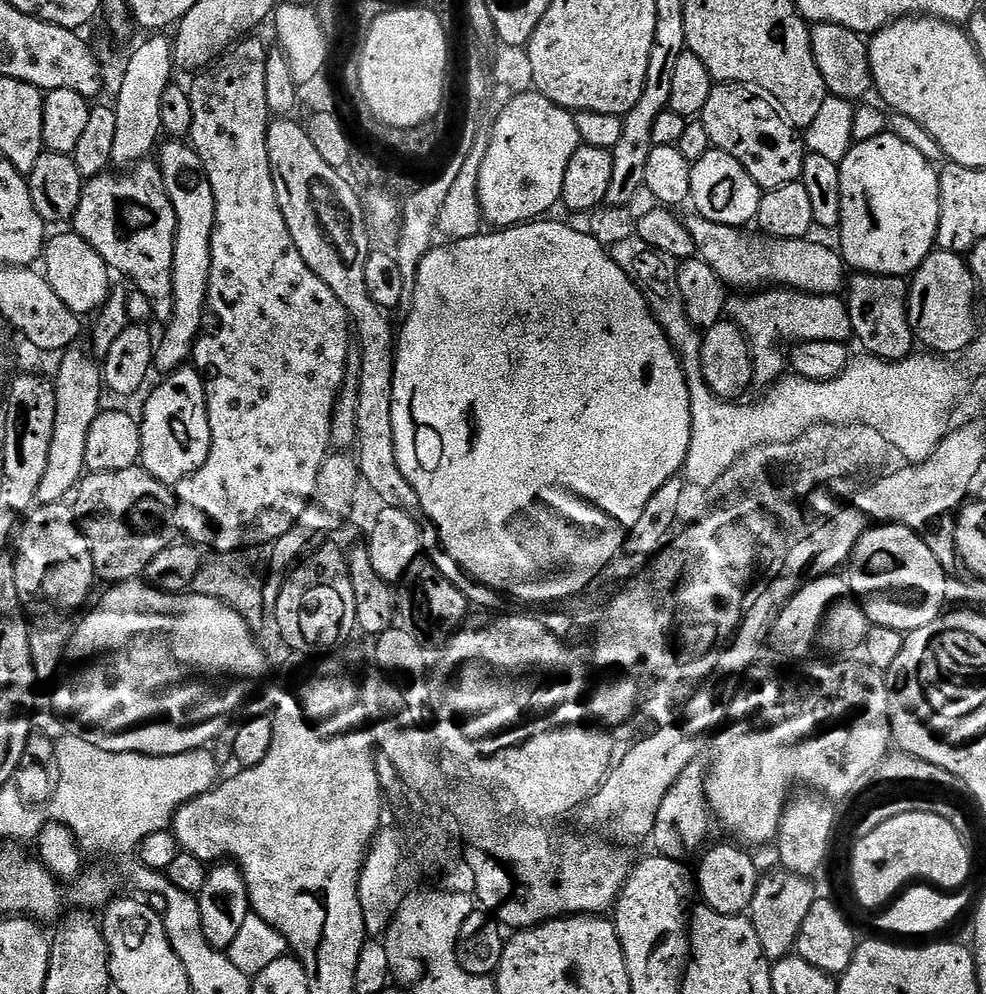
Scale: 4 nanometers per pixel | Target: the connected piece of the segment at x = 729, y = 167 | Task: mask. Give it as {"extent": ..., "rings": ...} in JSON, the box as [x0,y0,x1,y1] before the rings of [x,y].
{"extent":[690,147,762,229],"rings":[[[711,147],[698,162],[692,165],[690,174],[690,204],[699,215],[706,217],[710,222],[725,224],[731,228],[743,229],[744,224],[752,224],[758,214],[762,190],[746,174],[746,166],[738,162],[738,158],[730,158],[722,150]]]}

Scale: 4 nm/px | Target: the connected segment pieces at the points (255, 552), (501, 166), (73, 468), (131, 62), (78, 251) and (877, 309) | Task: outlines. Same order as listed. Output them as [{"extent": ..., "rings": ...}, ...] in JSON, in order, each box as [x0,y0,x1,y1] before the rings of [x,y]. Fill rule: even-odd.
[{"extent":[191,546,268,630],"rings":[[[253,546],[240,548],[237,552],[212,552],[200,561],[198,574],[194,574],[191,591],[218,598],[226,606],[233,608],[254,630],[260,630],[264,624],[264,583],[268,581],[267,547]]]},{"extent":[478,90,582,229],"rings":[[[529,90],[513,95],[512,101],[495,113],[496,120],[490,125],[492,137],[490,146],[486,146],[486,158],[478,170],[478,202],[480,215],[488,220],[493,229],[515,228],[517,224],[527,224],[533,220],[547,217],[555,204],[561,203],[562,182],[566,182],[566,166],[570,158],[582,145],[578,138],[578,126],[575,115],[569,109],[550,102],[541,92]]]},{"extent":[37,346,102,505],"rings":[[[73,346],[59,357],[60,369],[54,375],[54,438],[46,457],[46,474],[42,474],[42,482],[38,482],[37,505],[59,504],[71,497],[86,472],[86,437],[90,434],[91,423],[102,410],[102,368],[85,349],[84,352],[80,346]]]},{"extent":[113,34,173,166],"rings":[[[152,34],[128,56],[128,65],[120,76],[120,89],[116,92],[114,107],[116,126],[114,133],[113,165],[131,166],[151,157],[162,140],[162,94],[173,83],[173,41],[167,35]]]},{"extent":[42,231,114,317],"rings":[[[76,231],[57,232],[60,232],[57,236],[47,237],[42,257],[42,271],[50,286],[54,286],[54,294],[58,294],[58,298],[62,298],[62,302],[66,302],[66,306],[70,306],[70,310],[74,310],[76,316],[91,317],[103,308],[111,296],[114,287],[113,273],[102,254],[98,254],[98,250],[94,250],[94,246],[90,246],[90,242],[83,240]]]},{"extent":[846,272,914,360],"rings":[[[869,272],[853,275],[846,284],[846,303],[853,337],[865,353],[878,360],[903,360],[913,351],[914,333],[908,321],[908,285],[903,276],[875,276]]]}]

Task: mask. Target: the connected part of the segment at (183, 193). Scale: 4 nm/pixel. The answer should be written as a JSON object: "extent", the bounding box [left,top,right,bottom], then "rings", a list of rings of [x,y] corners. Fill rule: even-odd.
{"extent":[154,138,216,374],"rings":[[[168,138],[159,145],[158,163],[160,173],[166,186],[166,194],[176,211],[176,241],[174,242],[174,314],[163,329],[164,337],[159,337],[154,348],[154,368],[160,374],[175,372],[192,355],[192,345],[196,343],[205,327],[206,305],[208,303],[208,283],[210,282],[210,242],[212,231],[216,225],[216,203],[214,190],[210,186],[210,178],[204,169],[202,158],[197,154],[191,143],[180,138]]]}

